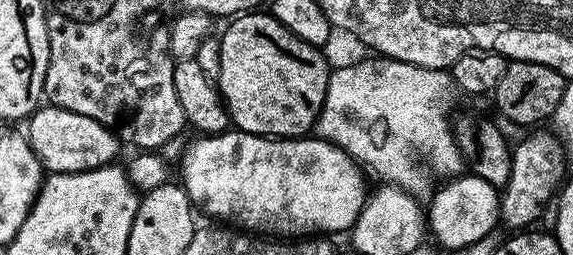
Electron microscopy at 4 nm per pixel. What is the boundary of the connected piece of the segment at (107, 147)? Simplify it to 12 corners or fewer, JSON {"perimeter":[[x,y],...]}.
{"perimeter":[[39,105],[24,133],[43,171],[111,165],[120,139],[88,116]]}

